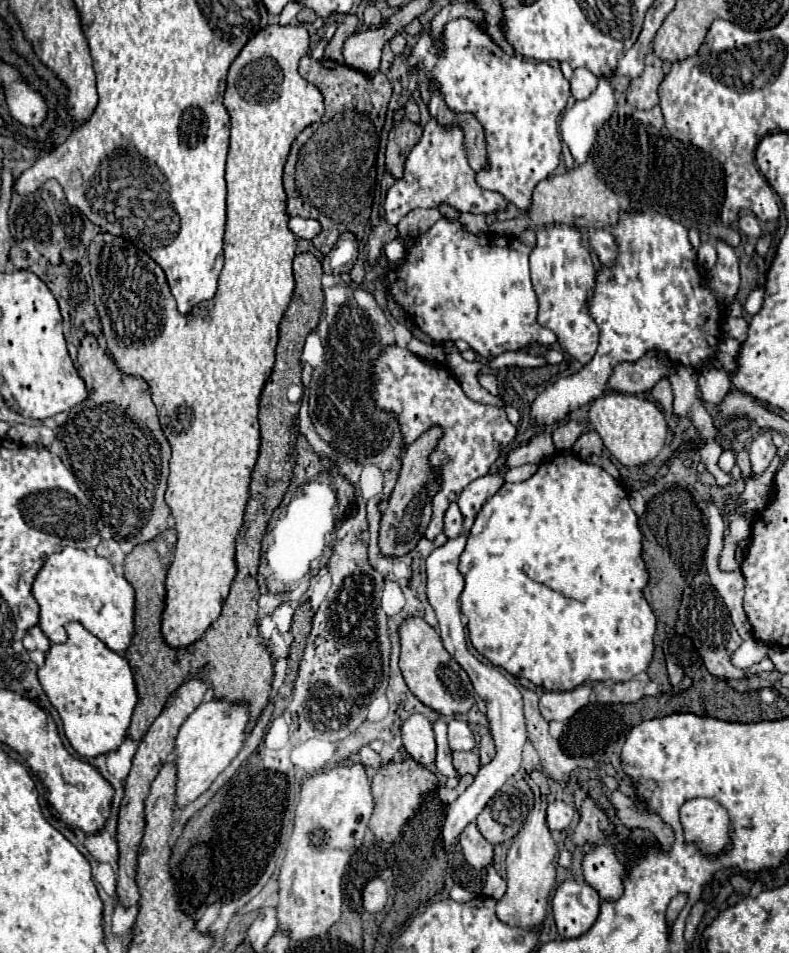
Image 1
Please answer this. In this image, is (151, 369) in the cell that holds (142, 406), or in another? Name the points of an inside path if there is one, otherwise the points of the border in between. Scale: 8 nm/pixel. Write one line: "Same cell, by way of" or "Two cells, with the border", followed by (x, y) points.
Two cells, with the border (123, 370), (124, 374), (134, 375), (136, 378), (143, 378), (147, 381), (153, 403), (157, 406), (161, 427)

